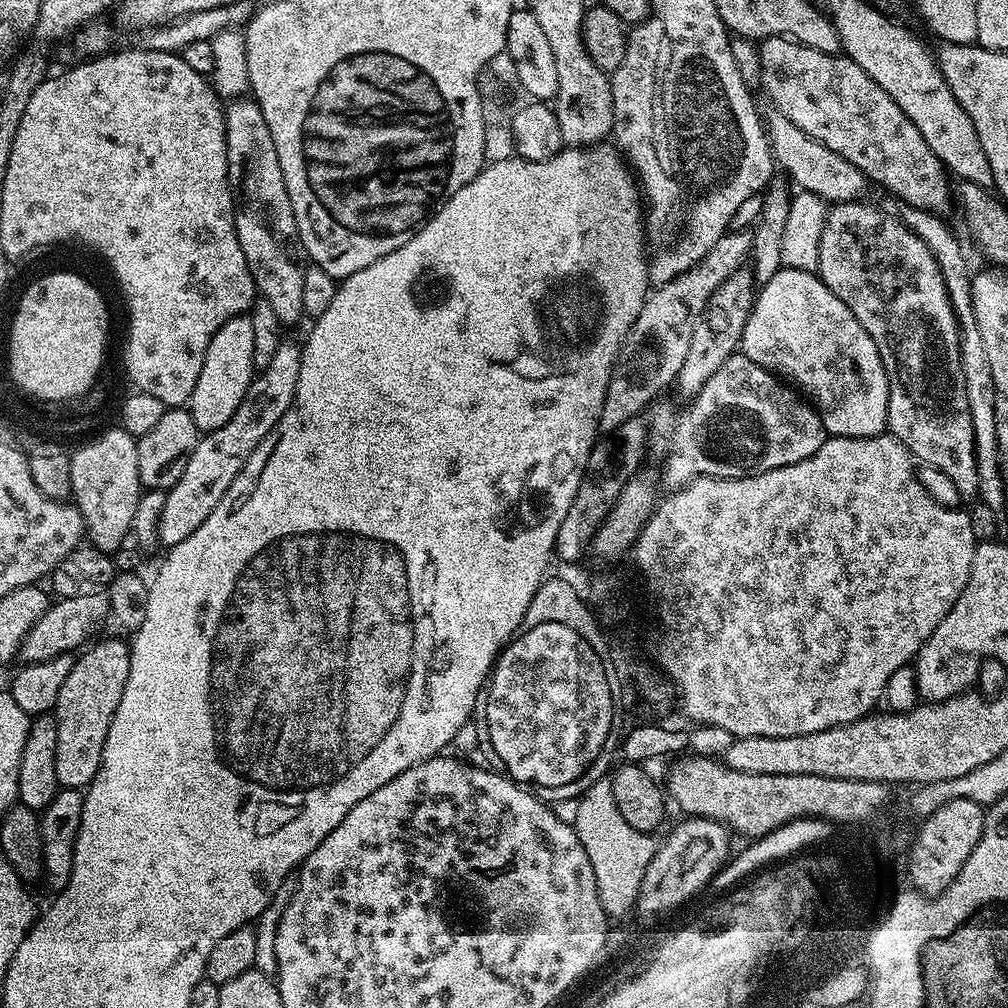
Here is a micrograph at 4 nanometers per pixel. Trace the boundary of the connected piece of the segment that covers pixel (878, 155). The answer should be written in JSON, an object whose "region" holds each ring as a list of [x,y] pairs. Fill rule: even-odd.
{"region":[[[771,36],[759,41],[760,48],[760,84],[766,95],[772,99],[771,107],[780,112],[798,130],[810,134],[818,142],[822,142],[834,154],[842,154],[846,162],[858,166],[862,174],[872,183],[889,188],[898,199],[910,208],[921,208],[923,212],[947,213],[947,208],[954,204],[954,188],[950,181],[950,173],[944,164],[926,146],[926,138],[918,134],[918,126],[902,114],[898,102],[862,70],[849,56],[835,52],[814,50],[787,36]]]}

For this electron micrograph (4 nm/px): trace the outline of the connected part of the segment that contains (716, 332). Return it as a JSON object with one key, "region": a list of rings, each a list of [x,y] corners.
{"region":[[[743,268],[726,278],[714,294],[710,294],[710,302],[702,310],[702,314],[693,322],[694,334],[690,334],[690,350],[686,350],[686,359],[682,362],[682,370],[678,370],[674,392],[683,398],[691,398],[698,394],[710,380],[718,366],[726,362],[726,358],[737,355],[742,338],[742,330],[746,326],[746,318],[752,309],[755,280],[749,269]]]}

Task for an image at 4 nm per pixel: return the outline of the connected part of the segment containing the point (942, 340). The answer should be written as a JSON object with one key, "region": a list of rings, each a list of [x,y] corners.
{"region":[[[867,199],[847,200],[841,204],[832,204],[828,209],[828,217],[822,230],[822,242],[818,246],[818,262],[820,263],[818,275],[822,283],[830,289],[858,318],[862,330],[874,338],[874,346],[878,346],[878,358],[882,358],[882,366],[886,370],[888,379],[888,427],[887,431],[896,436],[908,447],[908,451],[921,465],[929,464],[932,468],[937,468],[958,491],[964,496],[975,497],[980,490],[978,480],[978,466],[976,465],[976,447],[974,446],[974,422],[970,422],[970,402],[966,402],[966,382],[962,374],[962,362],[960,361],[960,327],[956,321],[954,310],[950,306],[950,298],[946,290],[946,282],[942,278],[942,270],[930,254],[926,242],[918,238],[905,226],[895,215],[887,216],[876,204],[867,204]]]}

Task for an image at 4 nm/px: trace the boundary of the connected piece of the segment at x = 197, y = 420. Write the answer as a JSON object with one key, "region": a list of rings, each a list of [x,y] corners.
{"region":[[[251,315],[230,318],[218,330],[218,334],[210,338],[210,346],[206,346],[206,362],[202,362],[202,374],[198,374],[194,394],[190,394],[186,405],[188,413],[194,418],[194,426],[198,426],[201,434],[218,430],[218,426],[226,426],[226,422],[234,418],[234,410],[242,406],[242,398],[246,398],[257,371]]]}

